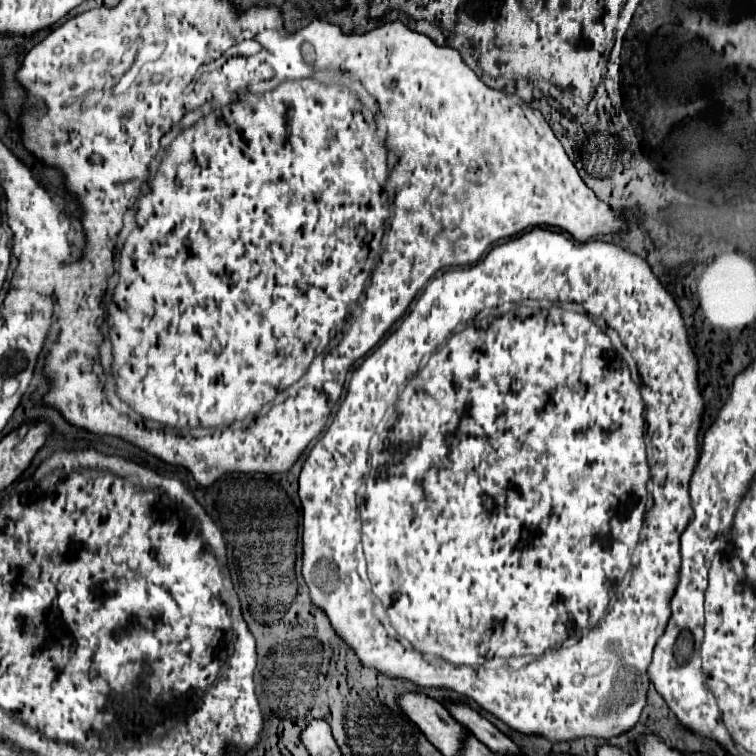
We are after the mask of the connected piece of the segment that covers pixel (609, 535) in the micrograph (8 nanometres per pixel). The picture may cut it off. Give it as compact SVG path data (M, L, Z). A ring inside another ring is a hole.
M532 228L518 238L498 244L478 264L458 268L458 270L448 270L430 280L430 284L426 286L422 296L412 306L412 310L402 318L400 326L384 340L384 344L380 344L374 350L374 354L370 354L354 370L350 384L348 384L348 394L346 394L344 402L340 404L328 432L310 450L310 454L302 466L302 472L300 472L300 490L298 490L298 496L302 502L302 512L304 512L302 576L310 590L310 600L316 608L320 608L328 616L336 636L356 654L356 658L360 660L362 666L374 668L376 672L380 672L388 678L408 680L416 686L424 686L424 688L446 688L460 696L472 698L480 708L484 708L486 712L490 712L492 716L502 720L506 726L510 726L512 730L516 730L524 736L544 736L550 742L568 742L568 740L588 738L588 736L608 740L612 736L626 734L638 724L640 714L646 706L646 694L648 694L648 686L650 686L646 668L652 660L652 650L654 650L658 638L664 634L666 624L672 614L670 600L678 586L681 562L680 536L686 530L688 522L692 520L688 482L690 482L690 476L698 462L698 432L700 432L700 424L702 424L702 414L704 414L704 398L702 398L700 384L698 384L698 360L688 342L688 332L686 332L684 320L680 316L680 308L674 304L672 294L660 284L660 280L654 276L654 272L650 270L650 266L644 258L630 254L624 248L602 242L602 240L588 240L586 244L580 244L572 238L566 238L560 232L552 232L546 228ZM526 298L530 298L530 300L546 298L546 300L556 300L556 302L572 300L578 304L570 302L562 308L552 306L548 310L532 308L526 304L516 304L514 310L510 310L510 312L500 314L498 310L494 310L486 318L474 320L474 316L484 308L500 306L504 302L520 302ZM579 304L582 304L588 312L594 312L594 316L602 316L606 320L608 328L614 328L620 334L622 342L632 352L632 358L638 366L642 384L650 386L650 390L654 394L654 402L648 404L648 408L646 408L646 412L648 412L646 414L646 424L648 424L646 434L648 434L650 444L656 446L656 464L652 468L656 472L654 480L650 480L650 466L648 466L648 458L646 458L644 400L640 396L640 386L632 380L628 364L624 366L624 360L614 350L606 332L600 326L596 326L586 314L567 310L571 309L570 306L580 308ZM646 314L670 314L670 316L656 316L662 320L646 320ZM460 322L464 322L466 326L460 332L454 332ZM390 404L394 404L396 422L382 430L376 450L370 452L370 468L372 468L370 470L368 468L368 444ZM361 532L364 555L356 555L356 546L360 544ZM630 566L632 566L630 586L618 598L616 606L612 610L608 610L608 614L604 616L604 612L610 604L610 598L616 594L616 590L618 590L622 578L626 576L626 572L630 570ZM384 610L390 618L391 628L384 627L383 619L379 619L377 613L374 613L383 614Z

